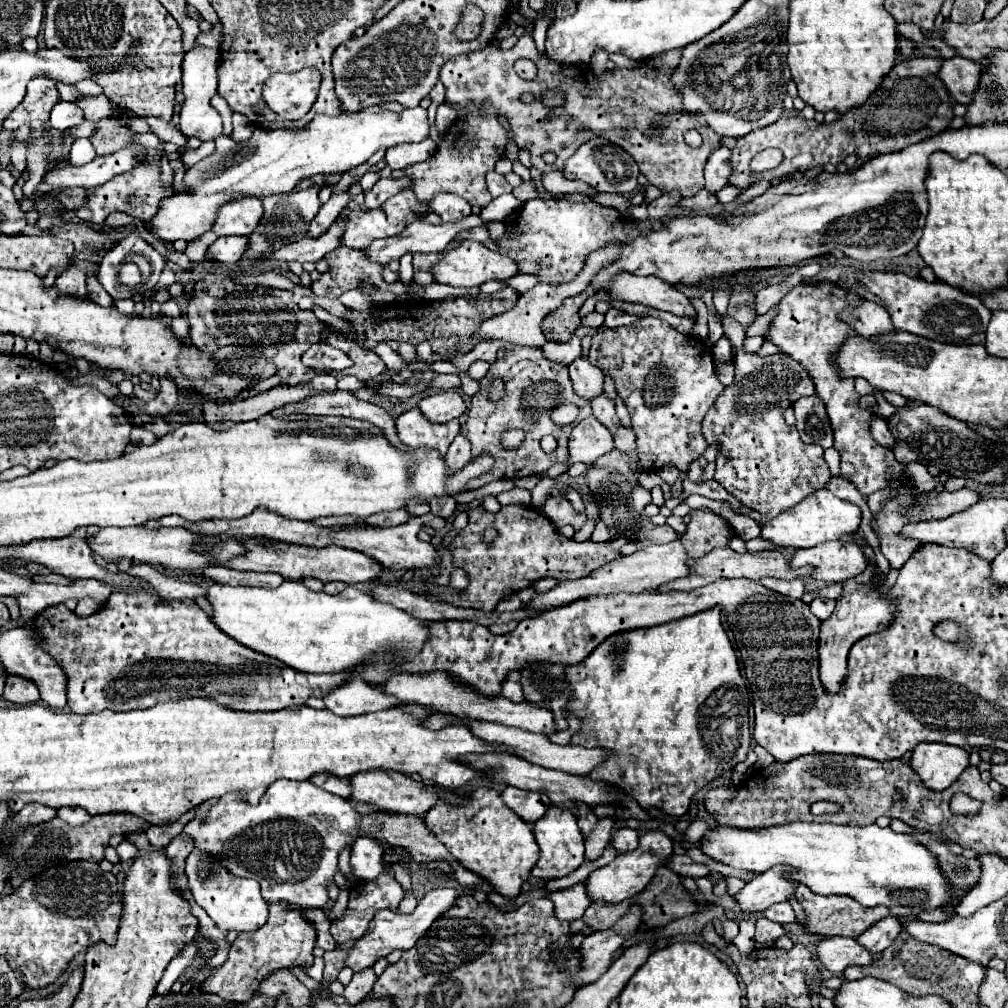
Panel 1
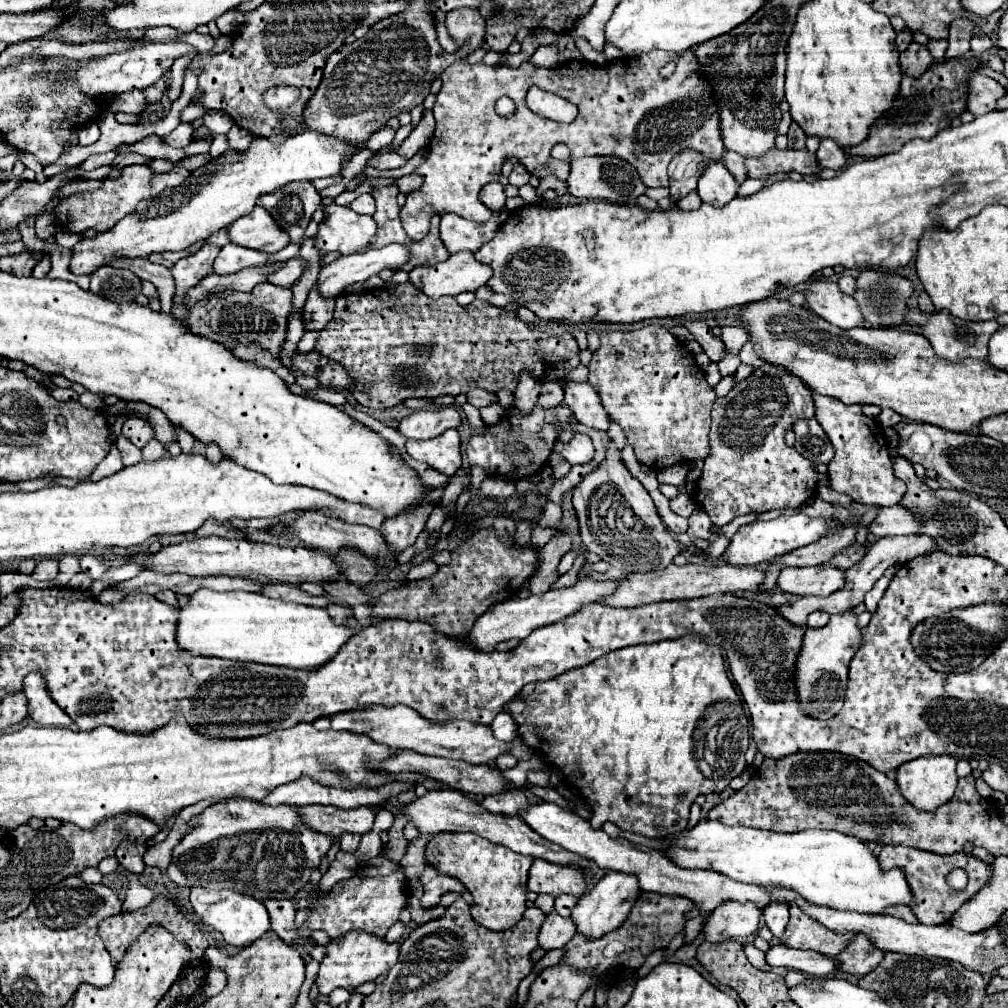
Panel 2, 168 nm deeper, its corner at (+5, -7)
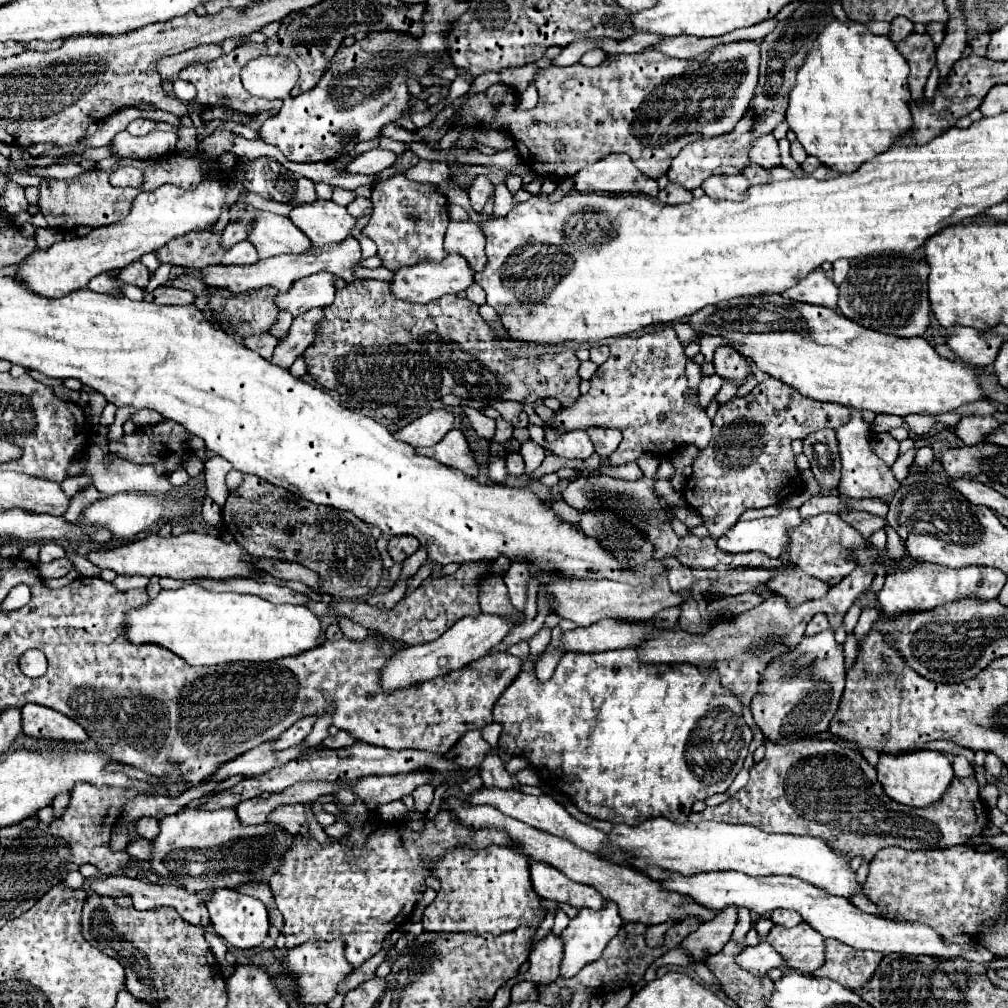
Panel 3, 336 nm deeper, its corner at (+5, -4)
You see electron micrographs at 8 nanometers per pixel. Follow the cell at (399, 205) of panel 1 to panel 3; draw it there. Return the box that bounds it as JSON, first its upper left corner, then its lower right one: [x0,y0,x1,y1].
[361,174,449,272]

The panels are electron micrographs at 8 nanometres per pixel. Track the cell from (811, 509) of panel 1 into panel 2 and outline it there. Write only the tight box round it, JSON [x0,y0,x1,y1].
[723,513,833,567]

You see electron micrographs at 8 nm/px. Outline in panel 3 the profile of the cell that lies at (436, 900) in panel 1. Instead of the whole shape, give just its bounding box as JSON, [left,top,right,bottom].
[285,940,355,1004]

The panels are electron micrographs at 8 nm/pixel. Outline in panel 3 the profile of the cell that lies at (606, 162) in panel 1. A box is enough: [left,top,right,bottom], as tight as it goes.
[573,154,659,196]

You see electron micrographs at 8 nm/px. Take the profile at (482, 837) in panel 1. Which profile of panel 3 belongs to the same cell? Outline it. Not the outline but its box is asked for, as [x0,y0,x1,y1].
[423,844,545,936]

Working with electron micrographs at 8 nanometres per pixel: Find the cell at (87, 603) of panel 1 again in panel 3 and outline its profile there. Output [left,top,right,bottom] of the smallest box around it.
[113,576,149,590]

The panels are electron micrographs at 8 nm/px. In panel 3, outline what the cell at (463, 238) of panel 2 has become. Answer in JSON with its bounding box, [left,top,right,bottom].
[445,220,487,272]

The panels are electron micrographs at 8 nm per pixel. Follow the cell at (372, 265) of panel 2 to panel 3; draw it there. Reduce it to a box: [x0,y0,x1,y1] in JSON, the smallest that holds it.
[277,272,339,316]

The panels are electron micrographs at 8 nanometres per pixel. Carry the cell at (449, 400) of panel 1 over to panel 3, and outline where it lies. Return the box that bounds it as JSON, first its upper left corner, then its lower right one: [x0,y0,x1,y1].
[393,410,453,448]

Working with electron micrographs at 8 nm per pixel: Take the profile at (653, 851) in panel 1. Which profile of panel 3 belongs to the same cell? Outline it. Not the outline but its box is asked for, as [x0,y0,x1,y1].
[561,900,623,976]

